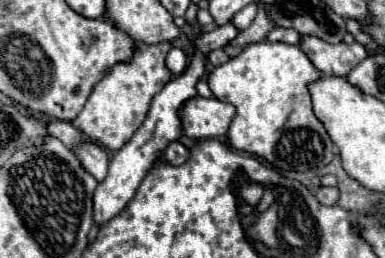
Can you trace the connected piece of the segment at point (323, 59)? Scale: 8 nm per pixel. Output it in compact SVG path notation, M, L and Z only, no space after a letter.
M305 35L299 47L307 53L307 57L323 75L333 75L333 77L347 77L349 71L367 57L365 47L359 43L331 45L311 35Z

